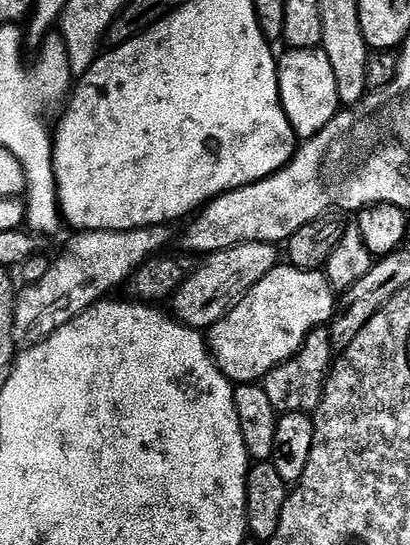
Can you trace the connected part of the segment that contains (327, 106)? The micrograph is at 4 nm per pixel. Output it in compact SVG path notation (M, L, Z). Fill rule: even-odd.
M319 49L290 50L285 60L279 61L279 86L282 107L302 140L314 138L341 111L340 76L335 72L328 54Z

